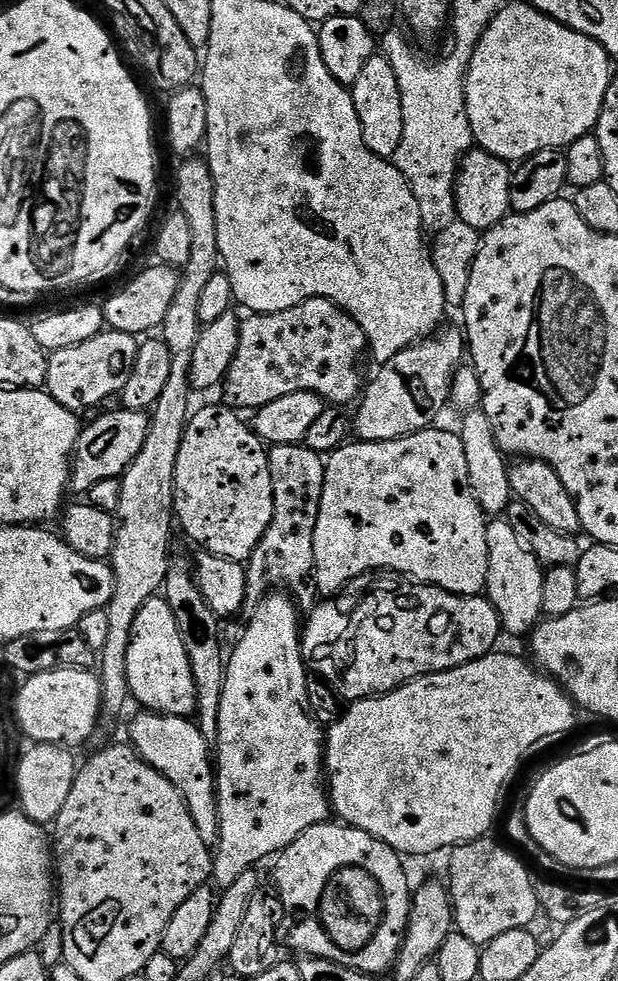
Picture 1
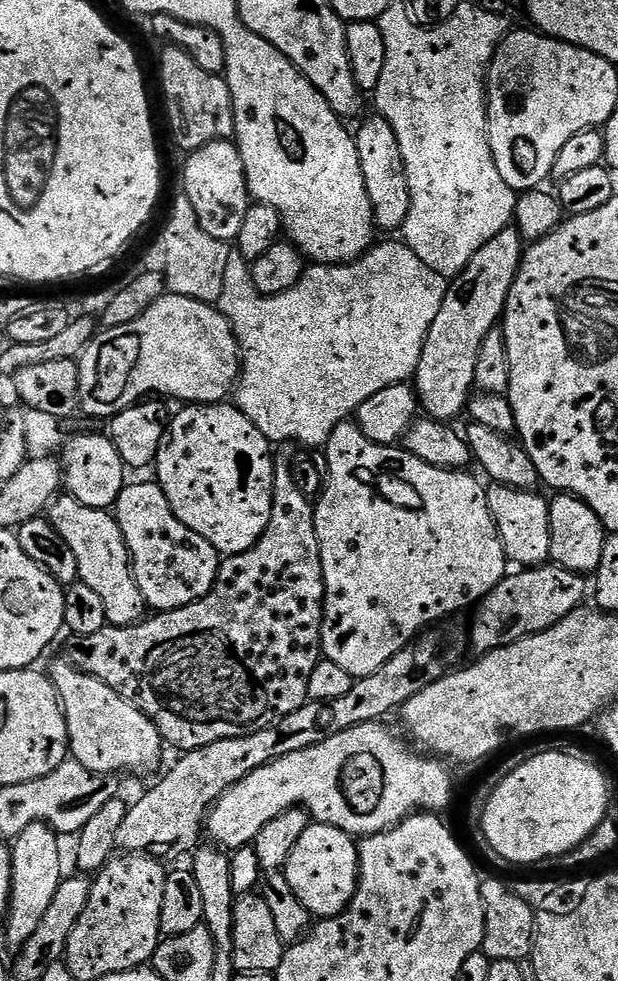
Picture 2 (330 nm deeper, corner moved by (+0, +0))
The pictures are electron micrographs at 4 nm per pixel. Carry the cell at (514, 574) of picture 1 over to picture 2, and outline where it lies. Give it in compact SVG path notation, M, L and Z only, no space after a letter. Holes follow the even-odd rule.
M489 483L488 509L496 523L505 557L516 566L525 569L543 566L550 560L550 503L549 497L540 496L539 491L527 492L505 484Z

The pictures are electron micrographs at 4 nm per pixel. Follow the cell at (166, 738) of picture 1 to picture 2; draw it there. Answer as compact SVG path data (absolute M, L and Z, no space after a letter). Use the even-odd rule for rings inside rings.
M64 658L50 669L50 675L64 707L71 759L91 772L125 774L148 768L159 758L162 749L160 731L149 716L126 702L126 698L110 690L110 686L98 678L79 672Z

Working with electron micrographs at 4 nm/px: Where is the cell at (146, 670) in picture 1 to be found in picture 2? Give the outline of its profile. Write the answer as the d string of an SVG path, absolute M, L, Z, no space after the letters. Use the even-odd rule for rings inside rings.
M60 494L52 501L46 519L62 534L62 538L66 538L70 550L74 550L78 558L79 583L90 586L90 590L101 596L109 625L128 628L145 619L146 605L142 590L138 590L138 582L132 573L132 559L115 515L102 508L82 506L82 502L73 496Z

